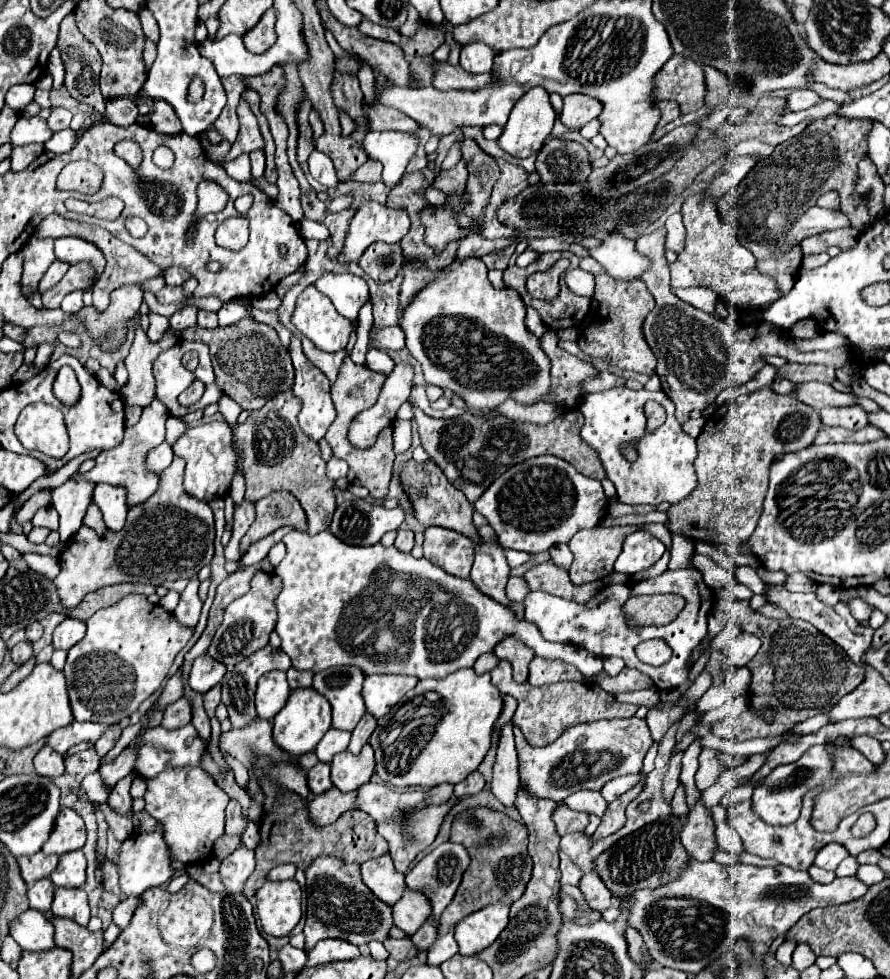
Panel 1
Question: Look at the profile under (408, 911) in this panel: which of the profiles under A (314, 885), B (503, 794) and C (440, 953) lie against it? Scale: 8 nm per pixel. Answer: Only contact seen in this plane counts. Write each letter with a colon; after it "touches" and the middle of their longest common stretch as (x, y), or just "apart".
A: touches (392, 916)
B: apart
C: apart

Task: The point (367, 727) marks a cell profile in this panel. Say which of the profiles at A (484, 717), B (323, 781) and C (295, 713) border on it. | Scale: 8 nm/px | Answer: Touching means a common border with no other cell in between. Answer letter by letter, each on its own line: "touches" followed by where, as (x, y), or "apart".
A: touches (373, 731)
B: apart
C: apart

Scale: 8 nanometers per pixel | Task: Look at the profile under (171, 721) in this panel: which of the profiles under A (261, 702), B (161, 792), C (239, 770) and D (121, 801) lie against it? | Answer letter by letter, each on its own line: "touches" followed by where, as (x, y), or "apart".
A: apart
B: apart
C: apart
D: apart

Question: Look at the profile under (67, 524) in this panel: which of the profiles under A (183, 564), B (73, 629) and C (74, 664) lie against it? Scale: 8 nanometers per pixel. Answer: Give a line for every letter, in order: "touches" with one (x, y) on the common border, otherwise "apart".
A: touches (73, 533)
B: apart
C: apart

